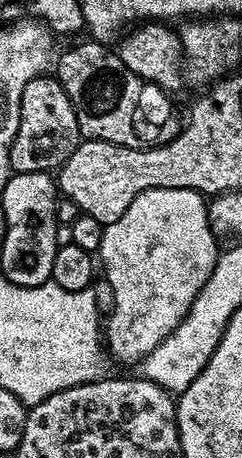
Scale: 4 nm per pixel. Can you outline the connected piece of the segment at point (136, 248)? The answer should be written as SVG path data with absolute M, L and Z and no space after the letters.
M163 187L144 191L134 197L130 209L126 209L118 221L105 226L98 259L102 264L102 275L104 271L112 290L110 313L116 319L110 314L107 316L106 347L115 362L117 359L120 363L139 364L159 343L166 341L174 329L178 329L190 305L194 305L198 293L212 275L218 254L216 243L218 236L210 229L205 196L190 189Z

